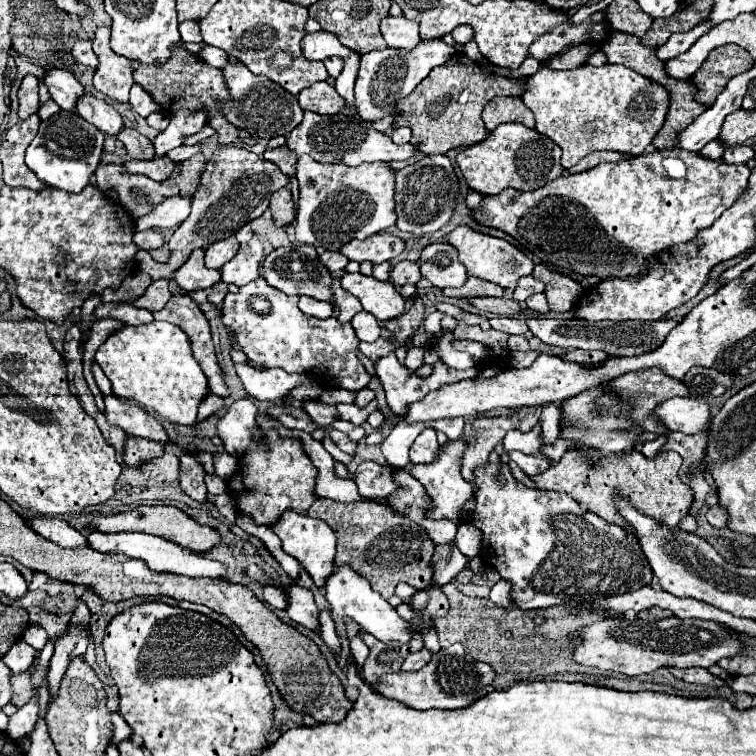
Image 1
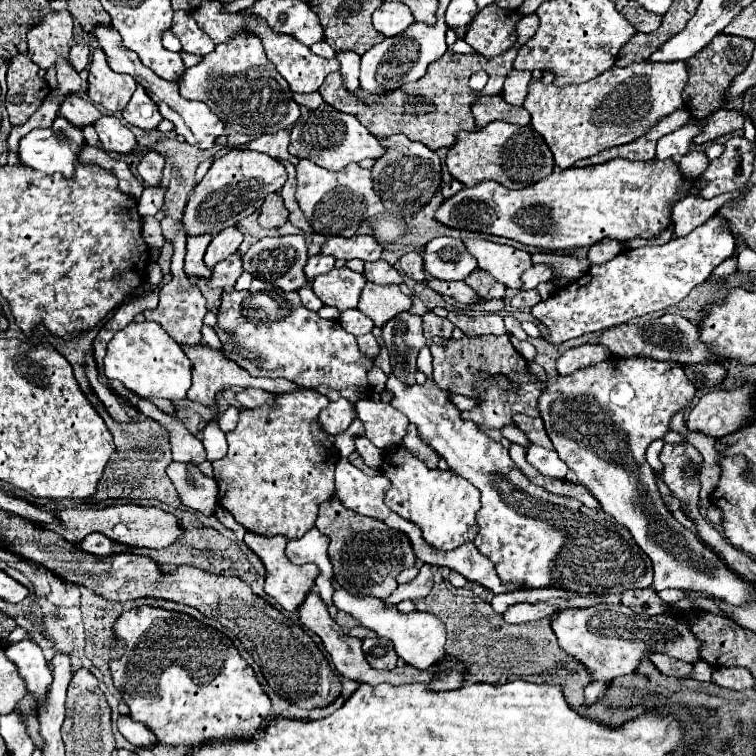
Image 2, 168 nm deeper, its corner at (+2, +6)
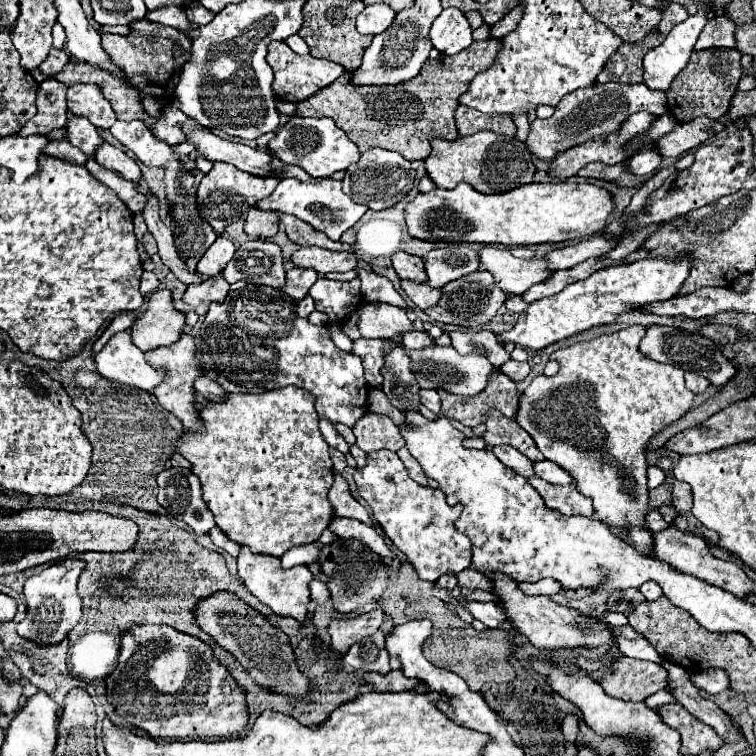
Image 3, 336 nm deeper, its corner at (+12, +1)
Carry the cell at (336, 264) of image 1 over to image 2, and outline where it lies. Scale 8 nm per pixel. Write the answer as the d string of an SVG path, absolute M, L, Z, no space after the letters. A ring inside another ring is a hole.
M314 255L314 257L310 257L308 263L306 263L306 269L304 269L306 279L312 283L314 277L332 271L334 269L334 261L336 261L334 257L326 257L326 255Z

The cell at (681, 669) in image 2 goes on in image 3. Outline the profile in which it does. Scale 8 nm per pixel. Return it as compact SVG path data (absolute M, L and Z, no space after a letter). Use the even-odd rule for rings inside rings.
M622 656L612 664L612 670L600 684L614 698L642 702L668 686L668 672L662 664Z

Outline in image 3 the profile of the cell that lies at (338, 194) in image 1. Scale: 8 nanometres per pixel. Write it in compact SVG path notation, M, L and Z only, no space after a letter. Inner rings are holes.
M284 178L276 186L276 190L268 198L256 202L256 206L262 210L294 214L296 218L308 222L312 228L324 232L332 240L340 240L340 236L348 228L352 228L368 210L368 206L360 206L348 194L344 194L342 182L334 180L334 178L322 178L316 182L300 182L298 178Z

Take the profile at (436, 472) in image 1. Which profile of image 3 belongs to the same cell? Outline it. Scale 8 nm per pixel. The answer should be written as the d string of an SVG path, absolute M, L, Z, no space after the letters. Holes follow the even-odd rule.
M370 452L368 464L362 470L356 470L354 480L360 496L368 502L374 520L416 568L422 580L436 582L442 574L460 572L470 566L470 540L454 526L462 512L462 504L448 506L442 490L416 484L408 476L408 470L402 466L402 460L396 456L396 452Z

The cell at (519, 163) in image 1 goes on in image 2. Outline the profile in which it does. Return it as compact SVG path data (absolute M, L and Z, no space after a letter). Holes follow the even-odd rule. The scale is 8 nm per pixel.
M492 121L478 131L456 133L456 143L448 149L446 167L450 175L466 187L474 187L480 181L498 181L506 189L524 189L552 173L554 157L544 139L530 127Z

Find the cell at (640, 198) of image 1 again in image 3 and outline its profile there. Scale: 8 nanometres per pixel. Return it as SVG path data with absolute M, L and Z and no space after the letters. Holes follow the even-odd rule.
M532 182L502 194L482 194L470 184L458 184L452 190L436 188L430 194L418 194L406 206L406 224L410 236L430 242L482 242L514 248L590 238L604 232L614 208L612 194L590 182Z

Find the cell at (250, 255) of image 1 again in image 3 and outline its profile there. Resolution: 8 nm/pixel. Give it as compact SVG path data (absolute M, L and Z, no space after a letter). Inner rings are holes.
M216 274L204 282L200 282L198 286L192 284L188 286L186 294L184 294L184 302L198 306L200 302L224 302L226 294L230 290L230 284L224 280L222 274Z

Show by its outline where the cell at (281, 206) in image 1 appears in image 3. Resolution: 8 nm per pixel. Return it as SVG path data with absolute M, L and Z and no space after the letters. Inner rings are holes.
M250 208L244 224L244 232L254 238L270 238L278 232L278 216L276 212L270 210L260 210L260 208Z

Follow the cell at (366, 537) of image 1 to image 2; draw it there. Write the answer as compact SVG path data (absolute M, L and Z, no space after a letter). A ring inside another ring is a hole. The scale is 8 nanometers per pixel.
M336 497L320 505L316 527L320 529L320 533L324 533L330 539L328 557L334 567L334 579L342 587L346 587L348 593L354 593L356 597L370 595L370 597L386 599L390 595L390 591L394 591L394 587L396 587L396 575L408 567L414 567L414 563L416 563L416 557L412 553L412 545L404 533L390 529L382 521L376 521L376 519L370 519L370 517L364 517L364 515L358 515L354 511L344 509Z

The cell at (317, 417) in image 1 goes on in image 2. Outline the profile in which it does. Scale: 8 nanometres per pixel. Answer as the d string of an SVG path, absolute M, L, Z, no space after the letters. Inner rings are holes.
M298 389L296 393L274 395L272 405L258 409L240 409L240 421L234 431L226 433L228 455L214 461L214 479L218 481L218 503L248 531L258 535L284 535L286 539L298 539L314 527L320 503L334 495L334 467L340 459L329 441L329 449L321 440L329 440L318 424L318 415L330 401L316 389Z

